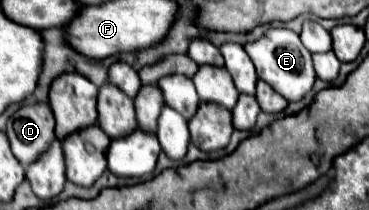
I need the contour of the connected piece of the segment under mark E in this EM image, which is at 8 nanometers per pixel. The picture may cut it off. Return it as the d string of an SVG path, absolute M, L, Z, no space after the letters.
M268 29L264 37L260 37L254 43L244 45L246 53L250 55L256 73L262 81L266 81L274 91L278 91L286 101L302 101L316 81L316 73L312 67L312 55L302 45L300 37L290 29Z

